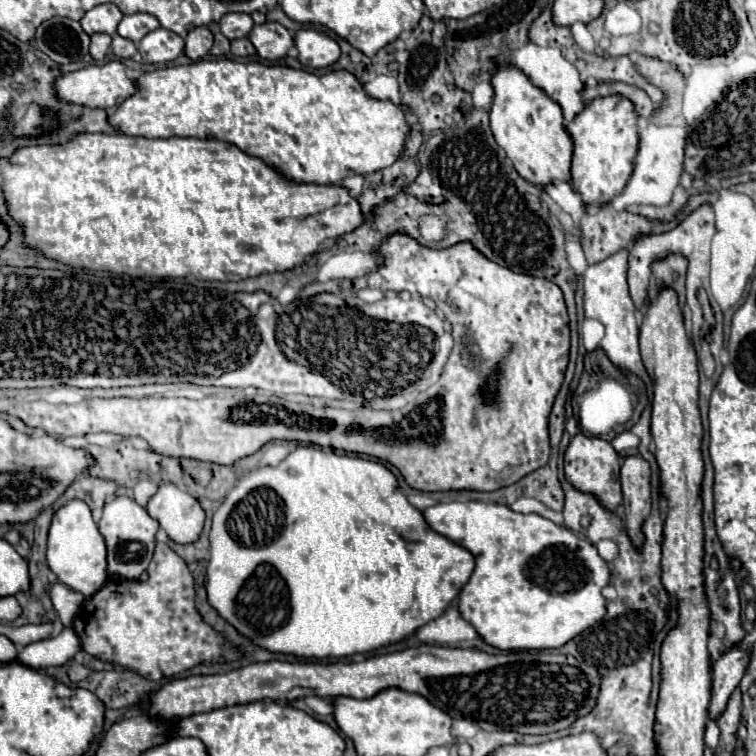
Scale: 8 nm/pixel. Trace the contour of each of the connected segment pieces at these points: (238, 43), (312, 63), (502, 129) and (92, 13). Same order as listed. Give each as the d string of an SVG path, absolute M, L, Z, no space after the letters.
M248 38L232 40L230 46L232 46L234 56L252 56L252 54L256 54L256 50L254 50L254 46L252 46L252 42Z
M302 28L294 34L294 44L298 48L298 60L310 68L324 68L338 60L340 46L326 32L312 28Z
M500 66L492 78L492 86L494 86L494 104L490 108L490 128L498 146L512 160L516 172L528 184L534 184L534 186L548 186L552 182L572 182L570 160L572 160L574 142L564 126L562 108L554 100L550 100L540 88L532 86L530 80L514 66Z
M100 4L92 10L88 10L80 24L84 28L86 34L96 34L96 32L104 32L104 34L114 34L118 28L118 22L122 20L122 12L114 6L114 4Z

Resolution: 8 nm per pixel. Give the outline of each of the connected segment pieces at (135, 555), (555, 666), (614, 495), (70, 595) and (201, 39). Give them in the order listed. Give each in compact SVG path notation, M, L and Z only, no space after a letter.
M116 496L104 504L104 514L98 526L108 548L108 576L138 580L140 574L148 570L148 564L152 560L158 522L150 518L146 508L136 504L136 500L128 496Z
M422 644L402 652L372 656L364 662L332 662L322 666L272 660L240 666L226 674L170 680L158 690L158 694L152 694L148 714L164 720L180 720L198 712L266 698L274 702L292 702L306 696L352 696L356 700L366 700L382 690L400 688L412 694L422 694L452 718L474 722L488 732L514 730L520 734L552 734L570 728L578 718L588 716L594 710L600 682L602 676L594 666L568 654L554 654L548 650L486 654L472 648Z
M578 432L564 452L564 474L574 488L594 494L602 502L602 506L616 512L618 504L622 502L622 492L620 492L620 482L618 482L620 462L622 458L616 454L610 442Z
M60 582L58 584L52 584L48 588L48 596L50 596L52 606L54 606L58 618L62 620L62 624L66 628L70 628L72 626L72 620L76 616L76 610L80 610L80 606L82 606L82 602L86 598L82 594L78 594L78 592L72 592L70 588L66 588Z
M196 26L194 30L190 30L190 34L184 40L184 54L190 60L200 60L210 52L212 42L214 42L214 36L210 34L210 30L206 26Z

